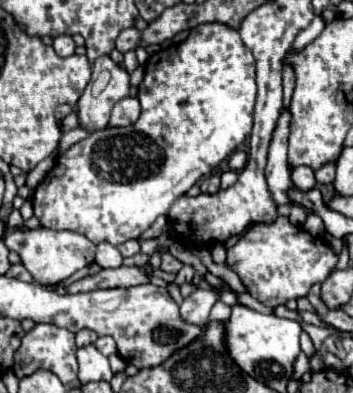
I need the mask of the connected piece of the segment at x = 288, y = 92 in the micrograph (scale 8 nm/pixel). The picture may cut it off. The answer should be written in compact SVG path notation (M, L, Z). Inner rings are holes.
M290 64L284 66L284 106L288 106L294 92L294 70Z

